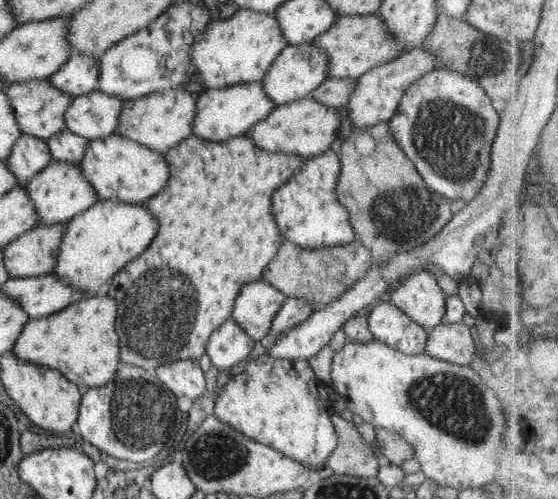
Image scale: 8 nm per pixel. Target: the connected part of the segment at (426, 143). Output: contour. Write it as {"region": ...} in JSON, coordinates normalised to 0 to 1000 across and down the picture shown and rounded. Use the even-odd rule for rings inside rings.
{"region":[[[778,136],[746,160],[697,238],[699,267],[756,351],[763,375],[810,405],[846,403],[867,371],[880,331],[878,291],[894,253],[896,210],[882,214],[846,152]]]}

